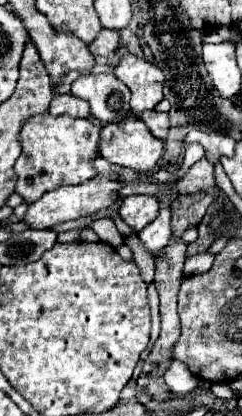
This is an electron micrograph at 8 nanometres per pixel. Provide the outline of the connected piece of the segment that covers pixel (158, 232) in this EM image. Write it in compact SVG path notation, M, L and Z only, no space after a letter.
M161 198L161 214L149 226L145 226L143 232L139 232L139 238L149 252L157 252L157 250L161 250L169 244L169 238L171 238L171 208L169 208L167 198Z

